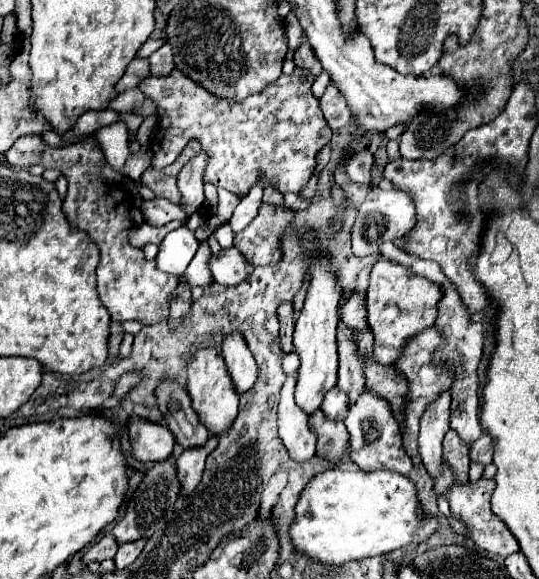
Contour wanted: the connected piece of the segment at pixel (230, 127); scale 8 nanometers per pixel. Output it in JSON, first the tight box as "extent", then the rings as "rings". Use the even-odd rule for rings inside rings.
{"extent":[140,67,332,199],"rings":[[[174,67],[174,71],[172,71],[168,77],[148,77],[148,79],[144,79],[144,81],[140,83],[140,89],[142,89],[150,99],[154,99],[154,101],[158,103],[158,131],[156,131],[156,135],[154,135],[154,139],[152,139],[152,153],[154,153],[154,155],[152,155],[152,169],[164,169],[164,167],[172,165],[172,163],[176,161],[176,157],[182,153],[182,149],[184,149],[192,139],[196,139],[196,141],[200,141],[202,151],[208,155],[208,165],[206,165],[206,169],[204,169],[204,181],[206,181],[206,183],[212,183],[212,185],[222,187],[222,189],[228,189],[230,193],[236,193],[240,199],[246,197],[248,191],[250,191],[256,183],[262,183],[262,187],[272,185],[272,187],[278,189],[280,193],[290,193],[290,191],[292,191],[292,193],[298,193],[298,191],[310,181],[312,173],[316,171],[316,165],[318,165],[318,163],[316,163],[316,155],[320,153],[320,149],[322,149],[324,145],[330,143],[330,137],[332,137],[330,127],[326,127],[326,119],[322,119],[322,111],[320,111],[320,107],[318,107],[318,99],[316,99],[314,93],[312,93],[312,83],[314,83],[314,75],[312,75],[310,71],[304,71],[304,69],[298,69],[298,67],[296,67],[296,71],[294,71],[292,75],[280,75],[274,83],[270,83],[270,85],[268,85],[266,89],[262,89],[260,93],[254,93],[254,95],[242,99],[242,101],[234,101],[234,99],[222,99],[222,97],[212,95],[212,93],[206,91],[202,85],[198,85],[198,83],[194,83],[190,77],[182,75],[182,71],[178,71],[176,67]]]}

